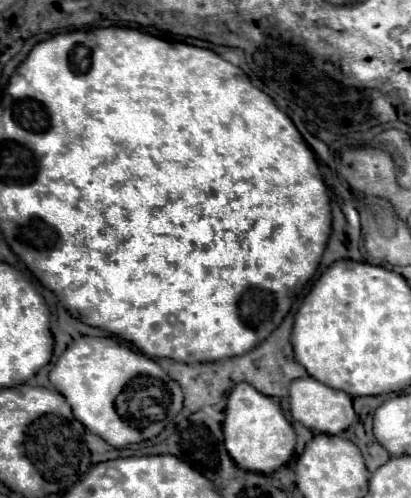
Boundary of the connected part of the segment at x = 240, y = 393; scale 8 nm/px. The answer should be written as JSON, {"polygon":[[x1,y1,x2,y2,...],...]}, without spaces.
{"polygon":[[240,382,230,392,224,414,224,444,240,468,260,474,272,474,292,458,296,434,292,424,282,414,278,400,260,394,248,382]]}

